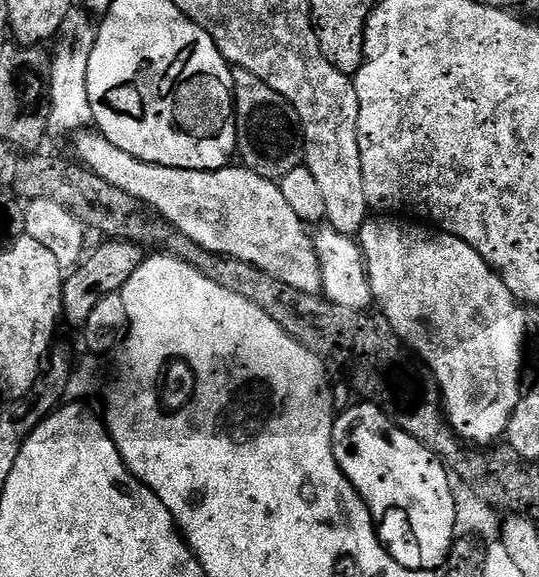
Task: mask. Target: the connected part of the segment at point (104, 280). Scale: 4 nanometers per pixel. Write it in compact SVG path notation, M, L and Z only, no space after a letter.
M109 238L103 239L101 243L94 253L91 251L82 263L65 277L62 286L62 314L65 323L70 323L74 328L81 329L88 322L88 314L96 310L96 302L100 302L103 296L121 293L128 278L132 278L132 274L136 274L136 270L144 264L144 249L141 244Z

